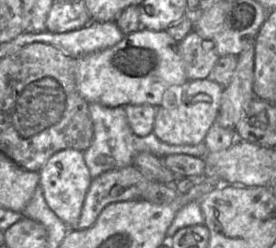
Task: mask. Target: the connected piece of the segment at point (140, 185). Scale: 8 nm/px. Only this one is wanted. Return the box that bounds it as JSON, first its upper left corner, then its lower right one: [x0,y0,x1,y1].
[71,165,150,229]

